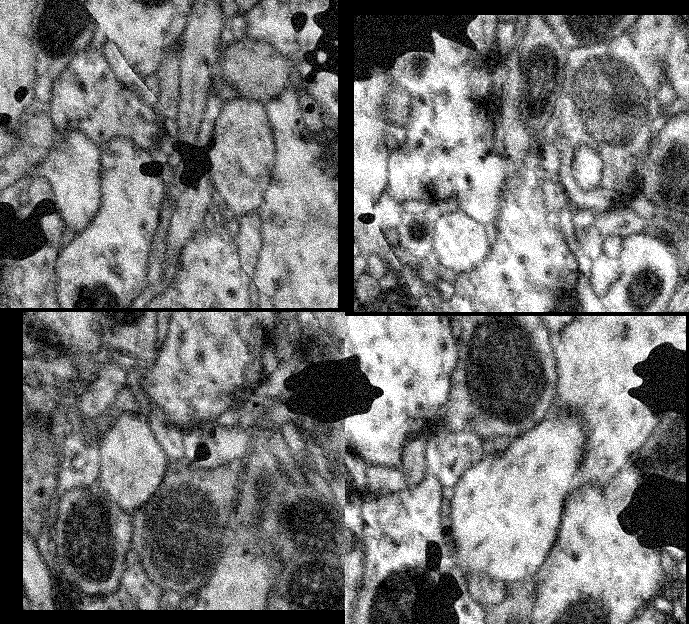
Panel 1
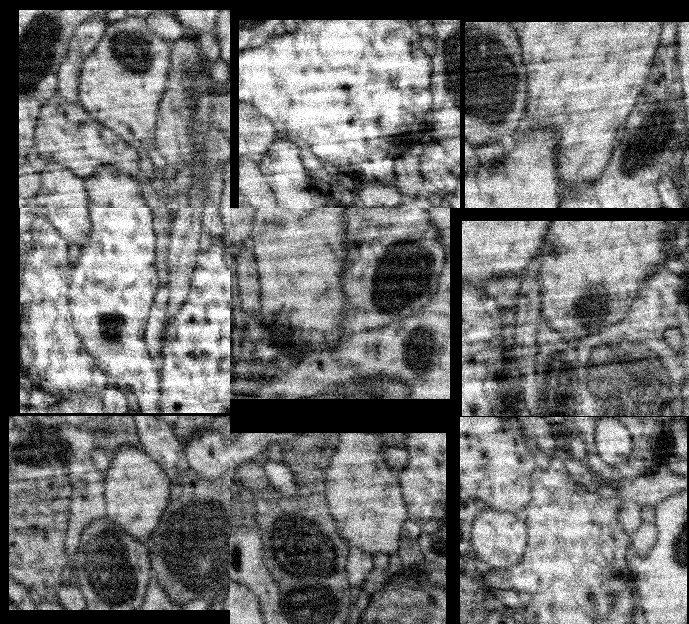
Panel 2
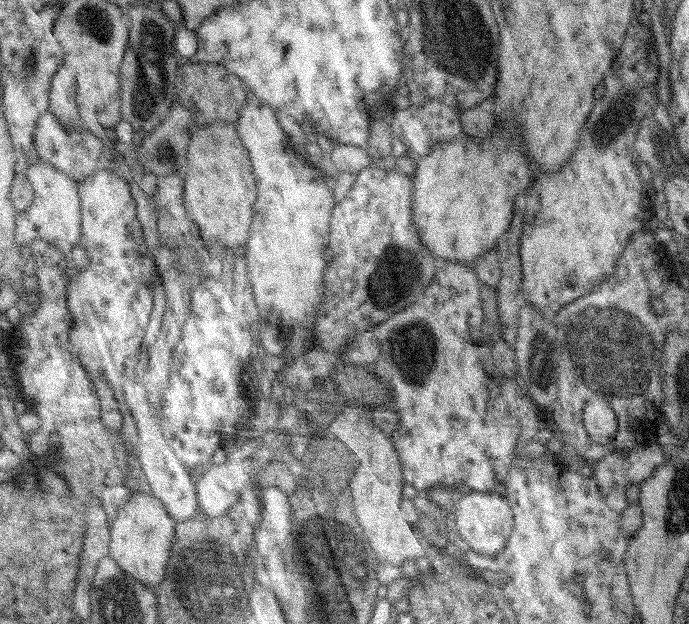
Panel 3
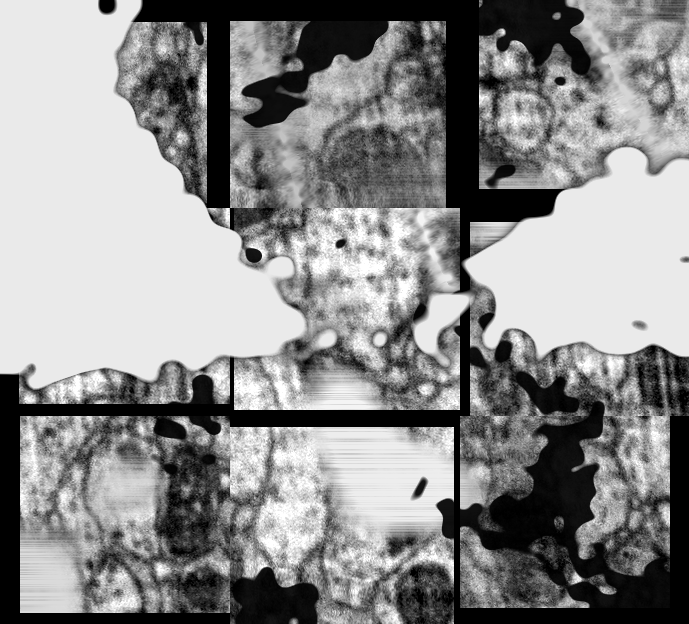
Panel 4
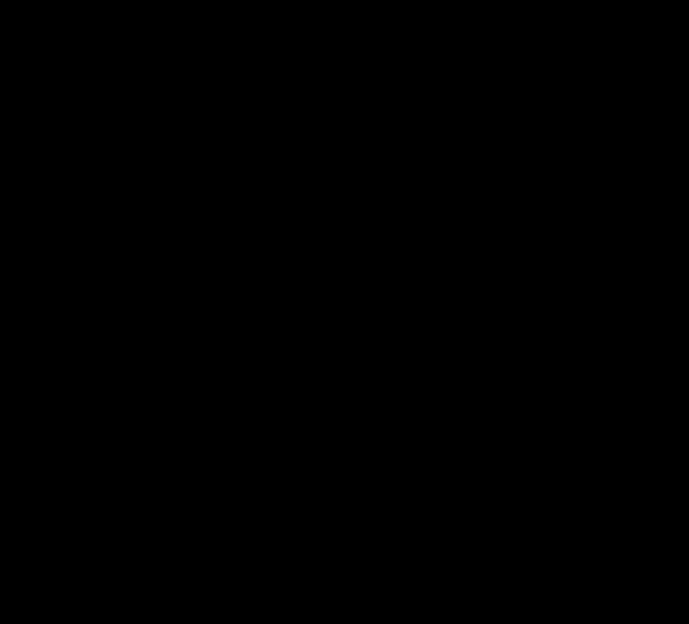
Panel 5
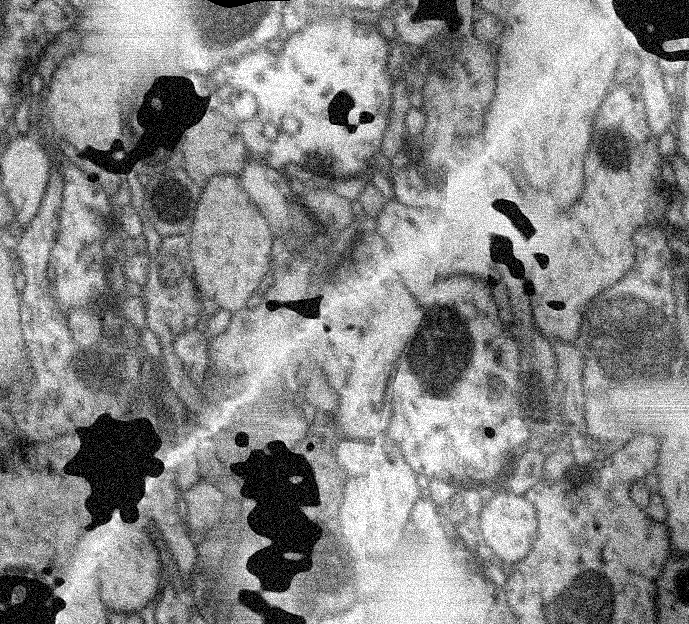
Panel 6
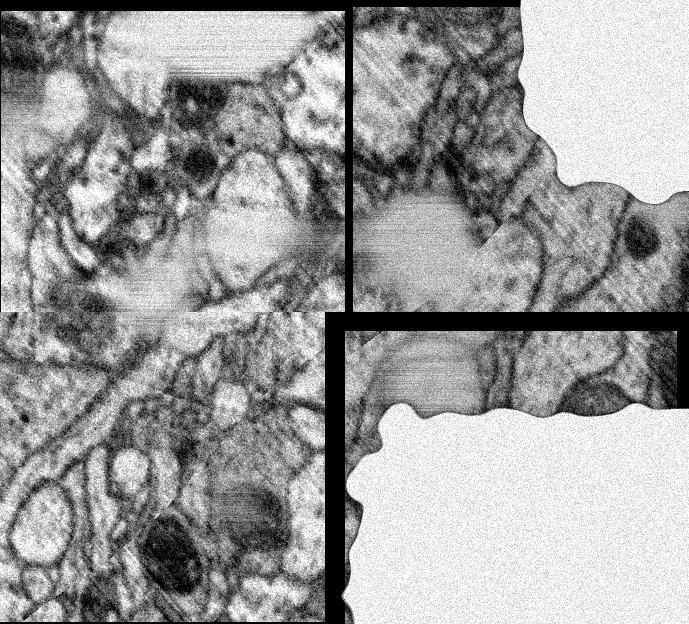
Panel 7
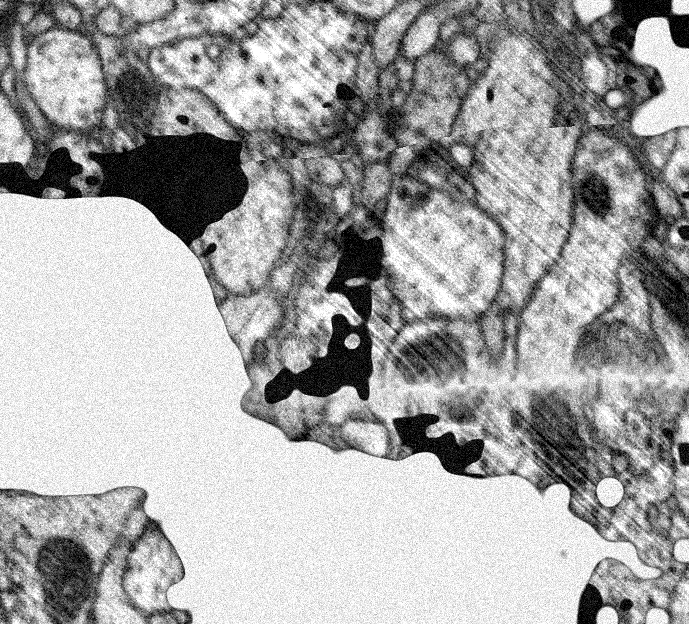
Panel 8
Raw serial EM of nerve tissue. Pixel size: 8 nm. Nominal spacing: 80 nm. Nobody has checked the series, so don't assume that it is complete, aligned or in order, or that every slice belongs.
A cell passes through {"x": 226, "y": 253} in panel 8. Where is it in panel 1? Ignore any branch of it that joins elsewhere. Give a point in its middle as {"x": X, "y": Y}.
{"x": 241, "y": 149}

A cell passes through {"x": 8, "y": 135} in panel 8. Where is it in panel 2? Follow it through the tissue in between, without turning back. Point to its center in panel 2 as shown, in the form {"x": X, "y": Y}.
{"x": 62, "y": 207}

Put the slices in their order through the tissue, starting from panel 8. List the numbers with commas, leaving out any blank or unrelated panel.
8, 7, 6, 4, 3, 2, 1

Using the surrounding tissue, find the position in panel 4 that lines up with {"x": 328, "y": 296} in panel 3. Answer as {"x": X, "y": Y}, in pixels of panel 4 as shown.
{"x": 341, "y": 544}

